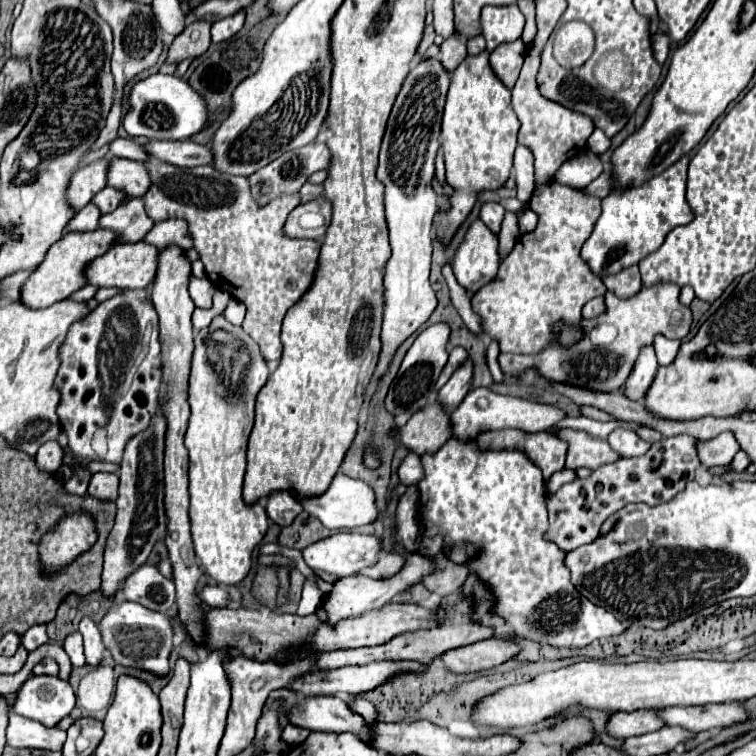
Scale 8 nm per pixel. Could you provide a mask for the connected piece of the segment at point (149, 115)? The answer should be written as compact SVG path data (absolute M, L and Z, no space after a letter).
M150 75L140 79L128 95L128 105L130 111L122 117L122 125L130 137L182 141L198 133L208 119L202 97L184 79L174 75Z

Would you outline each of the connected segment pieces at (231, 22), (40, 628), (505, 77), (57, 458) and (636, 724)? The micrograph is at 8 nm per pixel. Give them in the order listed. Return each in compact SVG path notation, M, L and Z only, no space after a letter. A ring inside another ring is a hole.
M238 11L238 15L228 15L226 19L218 19L212 23L212 43L220 43L236 35L244 25L246 11Z
M34 625L30 627L30 631L26 631L26 635L22 635L22 643L28 651L36 649L38 645L48 641L48 633L46 633L46 625Z
M516 39L514 43L502 43L502 47L496 47L490 53L490 65L494 73L508 89L512 89L518 79L524 55L526 55L526 45L522 39Z
M50 441L50 443L44 443L40 449L38 449L38 455L36 455L36 467L40 471L46 471L46 473L54 473L58 471L58 467L62 465L62 457L64 457L64 451L58 443Z
M632 711L632 713L614 713L606 721L606 733L626 739L656 731L664 725L664 721L656 715L656 711Z

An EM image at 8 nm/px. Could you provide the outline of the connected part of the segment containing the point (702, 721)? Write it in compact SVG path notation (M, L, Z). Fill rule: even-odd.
M710 703L702 707L666 707L658 711L666 725L686 727L686 731L704 731L714 727L726 727L746 719L740 703Z

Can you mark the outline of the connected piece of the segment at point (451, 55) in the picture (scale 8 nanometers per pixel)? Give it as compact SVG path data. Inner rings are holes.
M444 39L442 43L442 51L440 51L440 61L444 63L444 67L452 73L458 63L466 57L466 43L458 41L458 39Z

